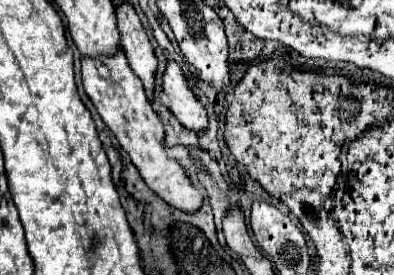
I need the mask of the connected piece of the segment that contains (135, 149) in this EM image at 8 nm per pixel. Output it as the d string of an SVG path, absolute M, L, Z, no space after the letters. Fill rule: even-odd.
M116 50L110 56L84 56L82 58L82 84L90 100L94 102L98 114L102 116L104 124L114 132L120 146L128 152L132 164L140 170L140 176L144 182L170 206L180 208L184 212L194 212L202 204L202 194L190 184L184 168L170 160L164 150L164 128L158 120L156 112L152 110L150 100L146 98L146 90L142 86L142 80L134 74L130 68L124 50ZM100 64L104 70L100 70Z

